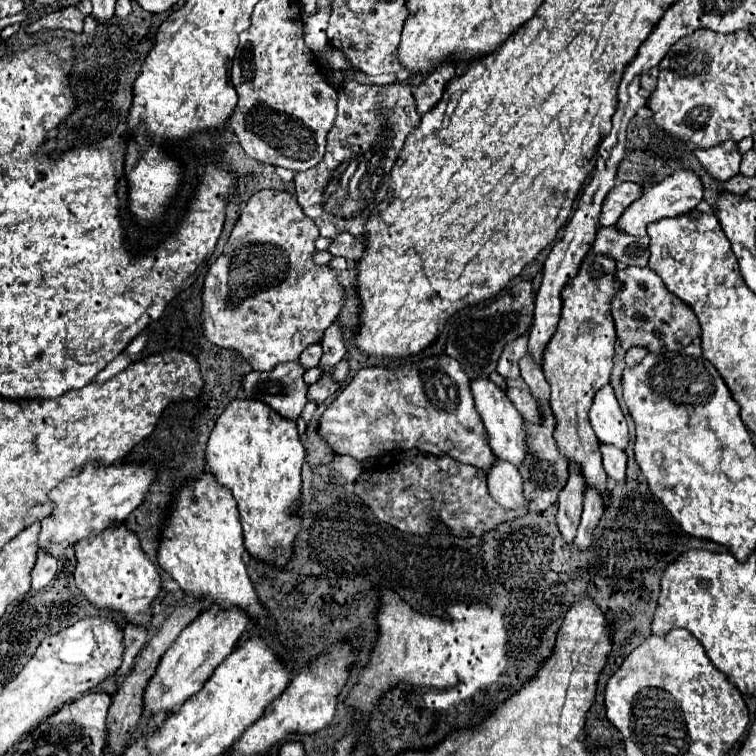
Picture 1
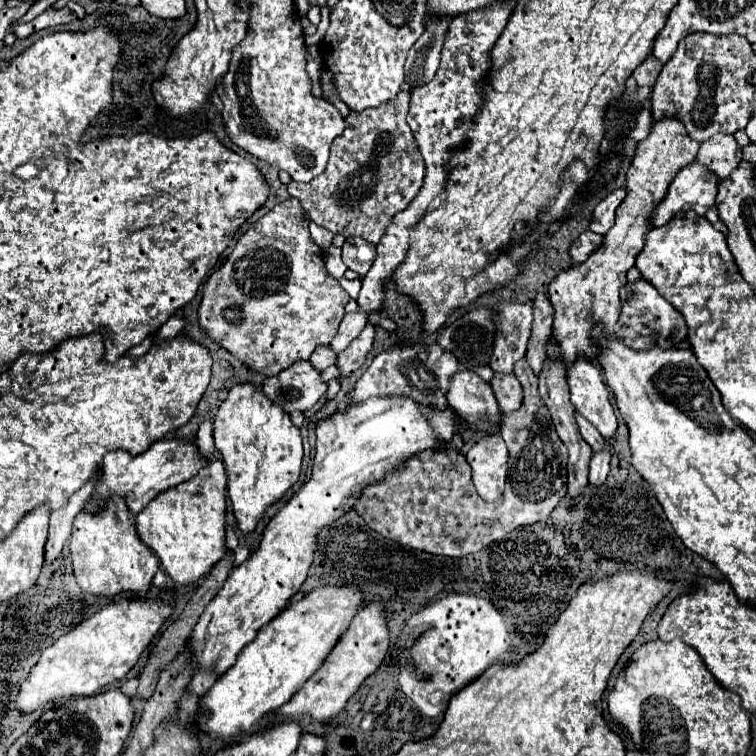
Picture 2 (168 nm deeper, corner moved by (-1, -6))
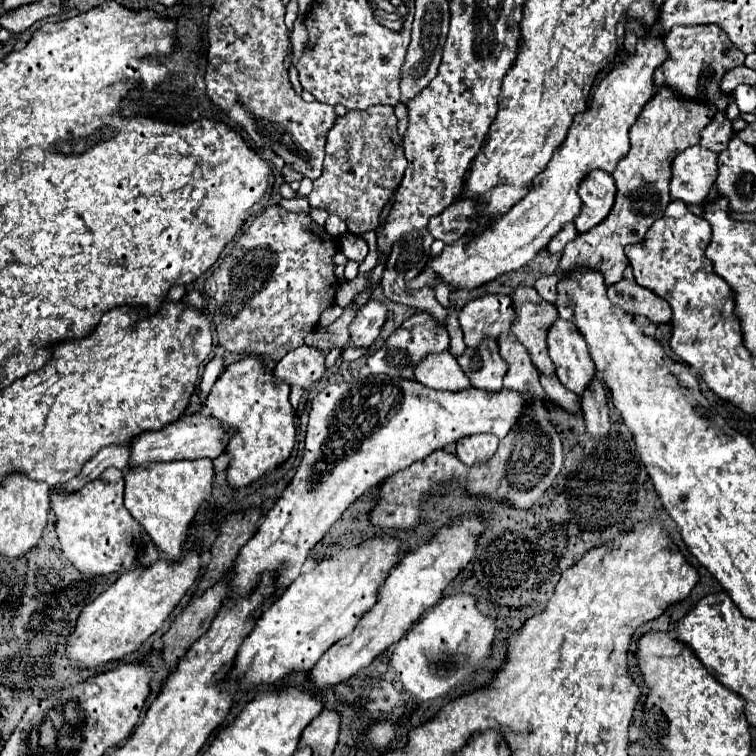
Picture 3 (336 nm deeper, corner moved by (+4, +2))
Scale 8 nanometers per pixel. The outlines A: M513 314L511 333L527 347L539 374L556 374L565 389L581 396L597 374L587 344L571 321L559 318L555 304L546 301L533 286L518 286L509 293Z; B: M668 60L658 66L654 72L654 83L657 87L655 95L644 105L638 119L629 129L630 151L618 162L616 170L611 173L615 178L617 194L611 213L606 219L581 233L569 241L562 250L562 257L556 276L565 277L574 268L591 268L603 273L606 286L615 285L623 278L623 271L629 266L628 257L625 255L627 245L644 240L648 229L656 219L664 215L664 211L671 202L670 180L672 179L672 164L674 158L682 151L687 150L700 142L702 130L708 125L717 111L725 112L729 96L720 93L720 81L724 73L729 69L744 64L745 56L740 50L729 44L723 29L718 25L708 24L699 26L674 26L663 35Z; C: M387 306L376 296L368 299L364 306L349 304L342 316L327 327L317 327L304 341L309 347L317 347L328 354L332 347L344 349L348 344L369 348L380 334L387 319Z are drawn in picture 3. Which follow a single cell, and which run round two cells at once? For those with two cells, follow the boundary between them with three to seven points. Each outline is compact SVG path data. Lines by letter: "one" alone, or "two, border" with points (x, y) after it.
A: two, border (558, 318), (546, 330), (547, 355), (551, 360), (555, 373)
B: two, border (657, 88), (671, 86), (688, 98), (700, 99), (710, 103), (717, 110)
C: two, border (360, 307), (348, 326), (350, 342)

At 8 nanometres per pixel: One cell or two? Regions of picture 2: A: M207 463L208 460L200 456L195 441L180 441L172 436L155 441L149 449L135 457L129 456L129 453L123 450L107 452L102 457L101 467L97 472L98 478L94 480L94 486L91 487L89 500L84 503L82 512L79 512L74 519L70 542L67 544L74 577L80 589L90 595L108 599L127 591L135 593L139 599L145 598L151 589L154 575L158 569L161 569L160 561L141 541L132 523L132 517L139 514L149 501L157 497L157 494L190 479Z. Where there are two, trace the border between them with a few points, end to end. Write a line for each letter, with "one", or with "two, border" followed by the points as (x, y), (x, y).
A: two, border (82, 512), (95, 515), (102, 511), (112, 498), (121, 498), (132, 516)

